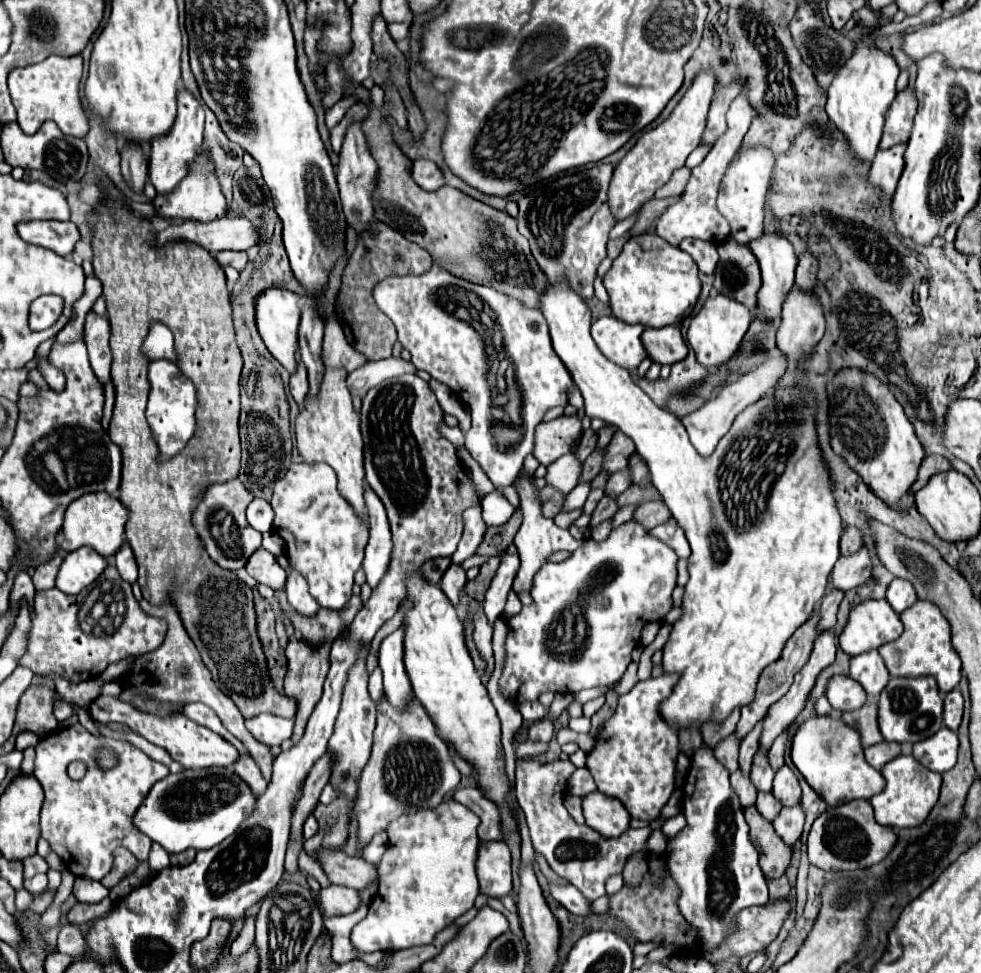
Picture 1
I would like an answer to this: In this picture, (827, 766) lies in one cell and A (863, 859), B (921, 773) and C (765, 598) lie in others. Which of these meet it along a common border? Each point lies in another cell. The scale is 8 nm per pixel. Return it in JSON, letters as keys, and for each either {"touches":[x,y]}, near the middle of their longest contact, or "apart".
{"A":{"touches":[843,803]},"B":{"touches":[882,789]},"C":"apart"}

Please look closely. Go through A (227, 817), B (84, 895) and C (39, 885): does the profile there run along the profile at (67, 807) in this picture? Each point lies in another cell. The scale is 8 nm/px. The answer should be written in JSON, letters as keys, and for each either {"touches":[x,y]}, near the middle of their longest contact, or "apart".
{"A":{"touches":[141,803]},"B":{"touches":[87,878]},"C":"apart"}

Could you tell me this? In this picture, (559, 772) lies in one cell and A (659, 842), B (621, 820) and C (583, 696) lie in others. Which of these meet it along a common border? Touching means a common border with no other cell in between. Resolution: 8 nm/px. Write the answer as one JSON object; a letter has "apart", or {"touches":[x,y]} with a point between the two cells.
{"A":{"touches":[648,839]},"B":{"touches":[604,835]},"C":"apart"}

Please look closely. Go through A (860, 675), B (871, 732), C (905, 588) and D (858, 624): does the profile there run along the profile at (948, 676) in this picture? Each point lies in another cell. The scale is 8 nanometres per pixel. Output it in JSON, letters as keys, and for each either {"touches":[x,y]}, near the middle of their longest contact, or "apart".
{"A":{"touches":[884,662]},"B":"apart","C":{"touches":[908,607]},"D":{"touches":[898,637]}}

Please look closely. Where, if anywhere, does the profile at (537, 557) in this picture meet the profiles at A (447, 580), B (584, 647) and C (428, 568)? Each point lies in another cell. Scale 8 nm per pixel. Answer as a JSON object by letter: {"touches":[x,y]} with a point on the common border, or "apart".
{"A":"apart","B":{"touches":[536,574]},"C":"apart"}

